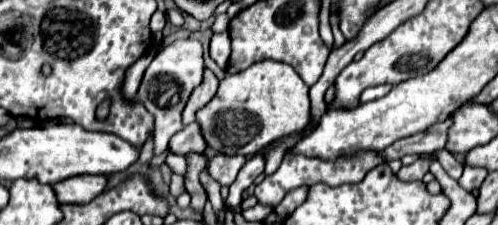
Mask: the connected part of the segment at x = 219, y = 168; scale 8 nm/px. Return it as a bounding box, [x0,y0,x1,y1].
[208,155,244,185]

